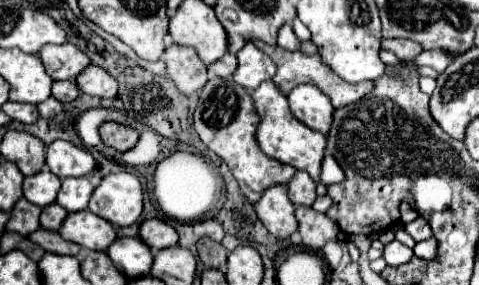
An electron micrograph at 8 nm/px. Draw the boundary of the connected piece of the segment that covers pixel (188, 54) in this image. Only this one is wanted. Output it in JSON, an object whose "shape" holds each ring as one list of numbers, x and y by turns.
{"shape":[[168,46,164,50,164,62,168,68,168,78,174,80,177,89,185,96,198,94,208,82,206,64,200,62,196,50,188,46]]}

